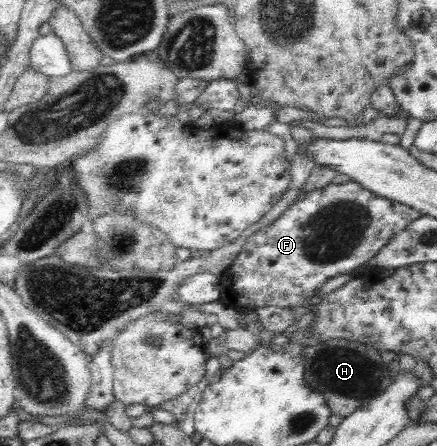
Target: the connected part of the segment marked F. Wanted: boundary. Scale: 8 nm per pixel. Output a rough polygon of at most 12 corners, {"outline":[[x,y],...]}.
{"outline":[[308,191],[220,275],[237,312],[304,306],[420,212]]}

